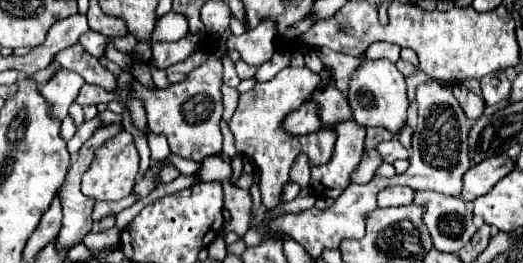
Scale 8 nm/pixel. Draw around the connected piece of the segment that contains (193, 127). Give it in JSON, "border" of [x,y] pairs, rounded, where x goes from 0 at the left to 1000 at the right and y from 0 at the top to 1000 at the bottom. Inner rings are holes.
{"border":[[[400,205],[396,236],[369,266],[354,312],[327,319],[315,342],[277,342],[262,319],[262,357],[277,373],[277,411],[285,426],[285,494],[293,510],[319,517],[327,586],[358,608],[384,616],[403,586],[423,578],[423,441],[426,441],[426,357],[423,357],[423,221]]]}

